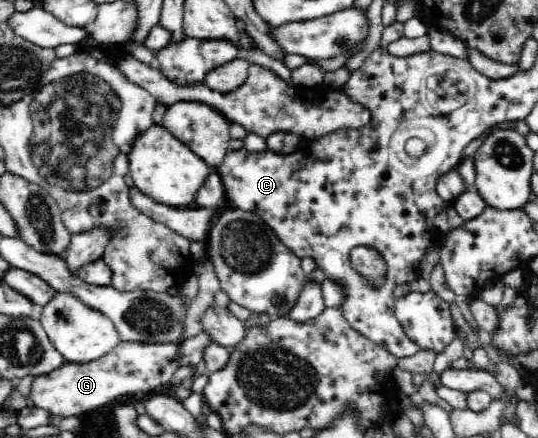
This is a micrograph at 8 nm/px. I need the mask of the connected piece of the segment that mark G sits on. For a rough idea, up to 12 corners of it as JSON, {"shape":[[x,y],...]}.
{"shape":[[121,340],[87,364],[37,376],[29,397],[63,418],[127,393],[179,367],[178,344]]}

